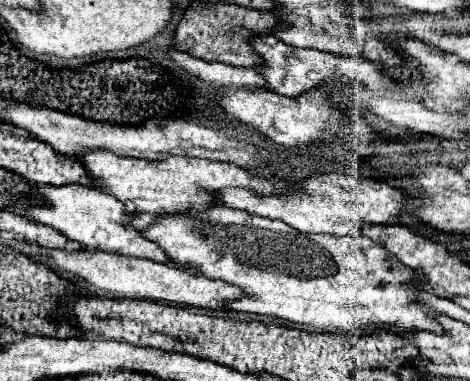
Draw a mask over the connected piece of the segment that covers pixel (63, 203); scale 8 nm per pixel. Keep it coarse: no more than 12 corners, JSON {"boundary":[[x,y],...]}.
{"boundary":[[39,187],[17,207],[89,249],[173,265],[101,189]]}

